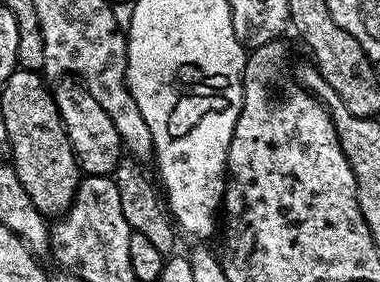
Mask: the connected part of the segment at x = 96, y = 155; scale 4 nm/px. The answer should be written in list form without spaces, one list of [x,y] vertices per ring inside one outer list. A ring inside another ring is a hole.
[[[65,81],[56,88],[57,112],[65,126],[67,137],[71,141],[71,149],[77,158],[77,164],[86,176],[112,176],[123,158],[123,144],[119,137],[119,129],[115,129],[115,121],[103,113],[103,105],[91,97],[91,93],[80,82]]]

